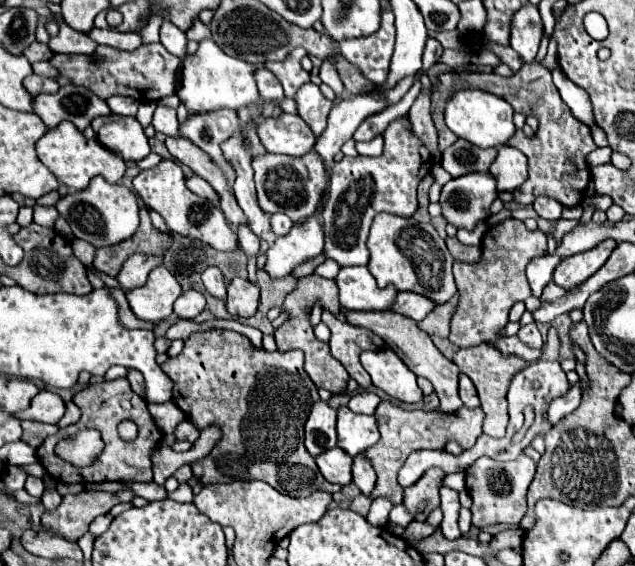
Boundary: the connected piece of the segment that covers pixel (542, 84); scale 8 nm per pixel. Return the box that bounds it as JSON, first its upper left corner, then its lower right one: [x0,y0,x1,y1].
[431,63,597,207]

